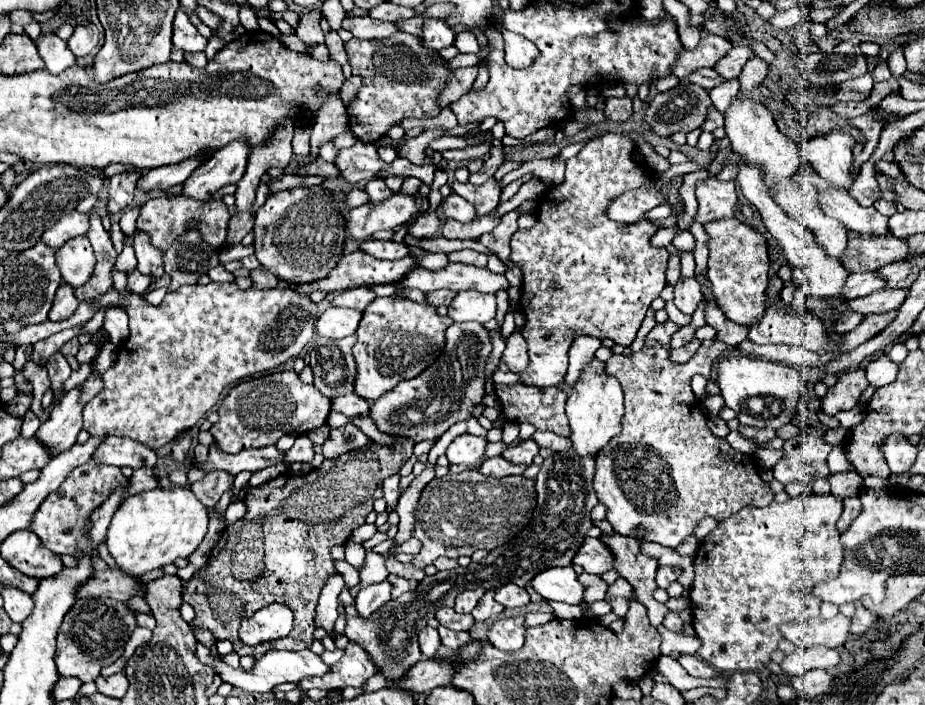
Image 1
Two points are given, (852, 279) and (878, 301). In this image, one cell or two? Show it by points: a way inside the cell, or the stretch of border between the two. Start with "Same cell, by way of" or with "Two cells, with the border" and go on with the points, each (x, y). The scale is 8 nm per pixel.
Two cells, with the border (846, 301), (854, 300), (860, 298), (861, 296), (868, 296), (870, 293), (878, 292), (888, 287)

